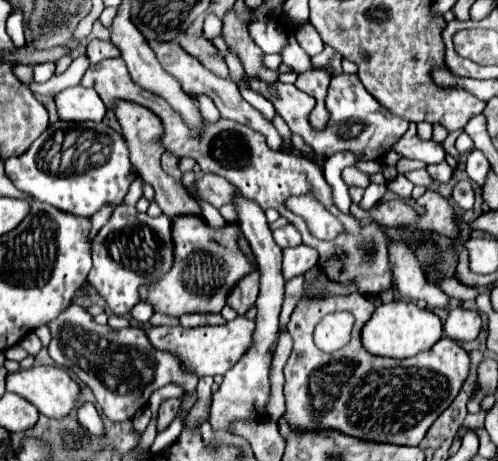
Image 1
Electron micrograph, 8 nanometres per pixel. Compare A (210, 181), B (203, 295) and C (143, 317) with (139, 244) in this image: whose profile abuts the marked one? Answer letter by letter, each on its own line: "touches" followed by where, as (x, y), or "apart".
A: apart
B: touches (170, 266)
C: touches (132, 308)

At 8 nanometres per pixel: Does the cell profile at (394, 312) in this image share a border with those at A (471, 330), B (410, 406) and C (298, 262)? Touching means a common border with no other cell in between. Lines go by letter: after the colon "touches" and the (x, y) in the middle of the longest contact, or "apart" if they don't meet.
A: touches (442, 327)
B: touches (386, 356)
C: apart

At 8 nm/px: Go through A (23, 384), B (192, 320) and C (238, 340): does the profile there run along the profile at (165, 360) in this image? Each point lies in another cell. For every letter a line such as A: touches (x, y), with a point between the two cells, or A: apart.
A: touches (61, 366)
B: apart
C: touches (171, 352)

